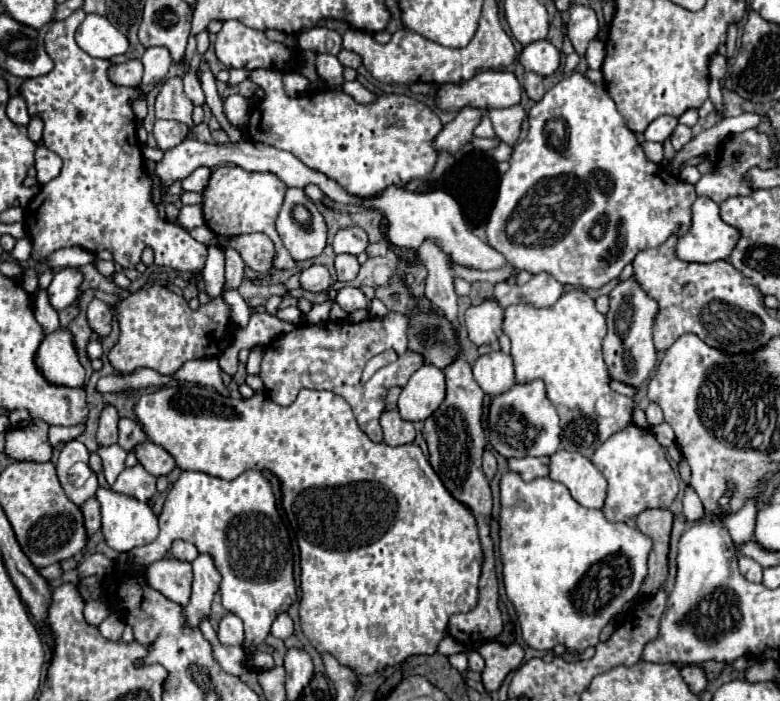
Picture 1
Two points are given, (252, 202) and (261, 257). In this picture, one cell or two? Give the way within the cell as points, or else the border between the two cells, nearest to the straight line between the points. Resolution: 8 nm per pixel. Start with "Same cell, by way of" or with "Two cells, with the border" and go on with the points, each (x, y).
Two cells, with the border (217, 235), (239, 236), (254, 232), (264, 233), (272, 239), (276, 247), (273, 268)

